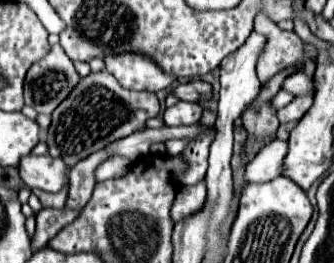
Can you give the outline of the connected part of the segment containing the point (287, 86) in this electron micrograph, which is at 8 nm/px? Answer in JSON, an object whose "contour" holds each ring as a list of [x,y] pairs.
{"contour":[[[301,67],[301,69],[297,69],[295,73],[291,73],[287,79],[285,79],[285,83],[283,83],[283,87],[281,87],[283,91],[287,91],[287,93],[291,93],[293,97],[303,97],[303,95],[315,95],[315,83],[313,83],[313,79],[305,73],[305,67]]]}

